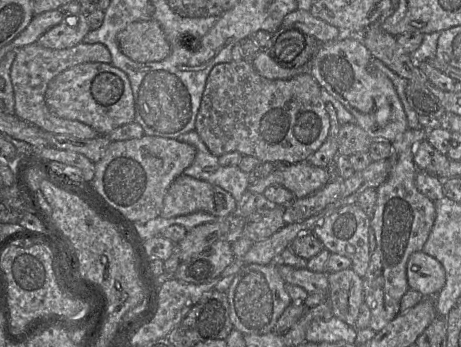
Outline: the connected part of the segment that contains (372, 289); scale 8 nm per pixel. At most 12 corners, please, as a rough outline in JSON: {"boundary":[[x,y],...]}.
{"boundary":[[392,141],[370,227],[376,249],[363,277],[369,327],[381,331],[409,290],[407,263],[436,217],[415,185],[416,145]]}

